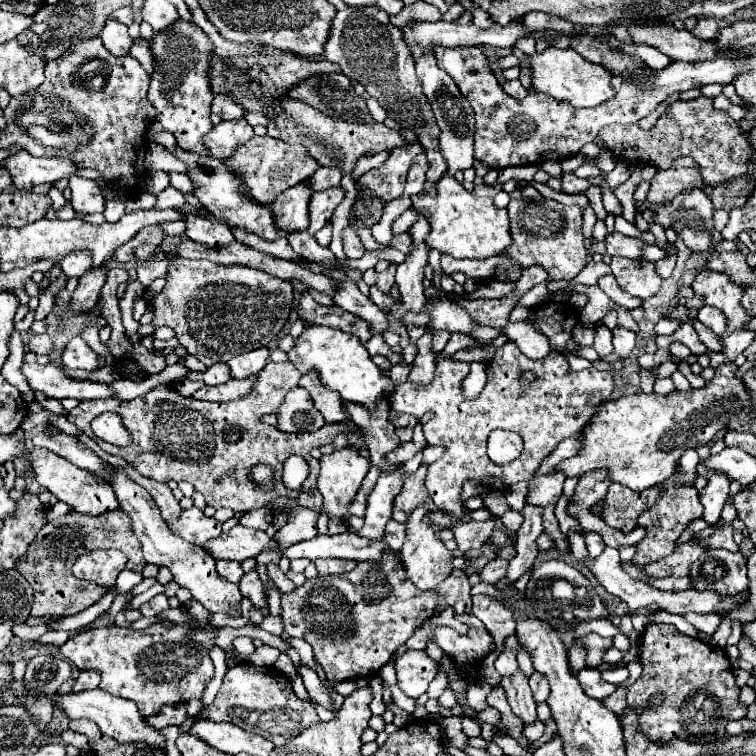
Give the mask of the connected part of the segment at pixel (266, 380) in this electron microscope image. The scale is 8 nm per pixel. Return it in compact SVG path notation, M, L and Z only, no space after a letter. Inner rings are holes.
M287 360L281 364L269 362L263 372L259 374L259 388L241 400L233 400L231 404L215 404L215 402L201 402L195 398L183 398L173 390L167 390L167 396L149 396L135 398L129 402L119 400L85 400L75 410L67 414L67 420L73 422L81 432L85 432L106 453L123 458L141 476L153 478L157 482L191 482L199 492L203 492L205 500L213 508L231 508L233 512L247 512L253 508L263 508L269 502L277 500L279 496L297 498L297 490L285 488L283 480L277 480L277 490L261 492L253 484L247 482L247 472L253 464L265 462L271 468L283 468L283 462L297 454L307 460L309 476L302 486L302 490L313 490L317 484L319 474L319 460L311 456L311 450L317 446L331 444L337 434L347 432L361 432L353 422L341 424L325 424L315 434L285 434L279 432L275 426L267 426L261 422L261 416L277 412L283 404L283 398L289 390L299 386L301 372ZM111 410L121 414L123 426L129 430L133 442L125 447L118 447L99 440L91 430L91 420L101 412ZM225 426L237 426L241 430L241 438L235 444L225 440Z

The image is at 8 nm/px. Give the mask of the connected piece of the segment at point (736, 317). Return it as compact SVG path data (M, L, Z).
M699 270L691 288L693 288L695 296L691 300L687 300L687 312L691 312L693 308L699 308L699 306L719 308L723 312L723 316L727 318L727 328L721 338L729 336L733 330L745 330L745 324L749 320L747 320L747 312L739 304L743 290L741 290L741 286L733 284L729 280L729 276L713 272L713 270Z

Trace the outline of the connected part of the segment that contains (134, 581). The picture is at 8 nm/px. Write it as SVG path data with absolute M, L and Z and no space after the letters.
M123 570L123 572L119 574L119 578L117 578L117 590L119 590L119 592L129 592L129 590L135 588L141 580L143 580L141 574L131 572L131 570Z

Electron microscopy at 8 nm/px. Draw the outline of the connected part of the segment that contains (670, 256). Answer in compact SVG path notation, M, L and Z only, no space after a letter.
M667 242L667 248L665 248L667 256L655 264L655 270L657 270L657 274L659 274L661 278L669 278L671 272L673 272L675 258L677 258L677 254L673 254L673 250L677 250L677 248L675 248L671 242Z

